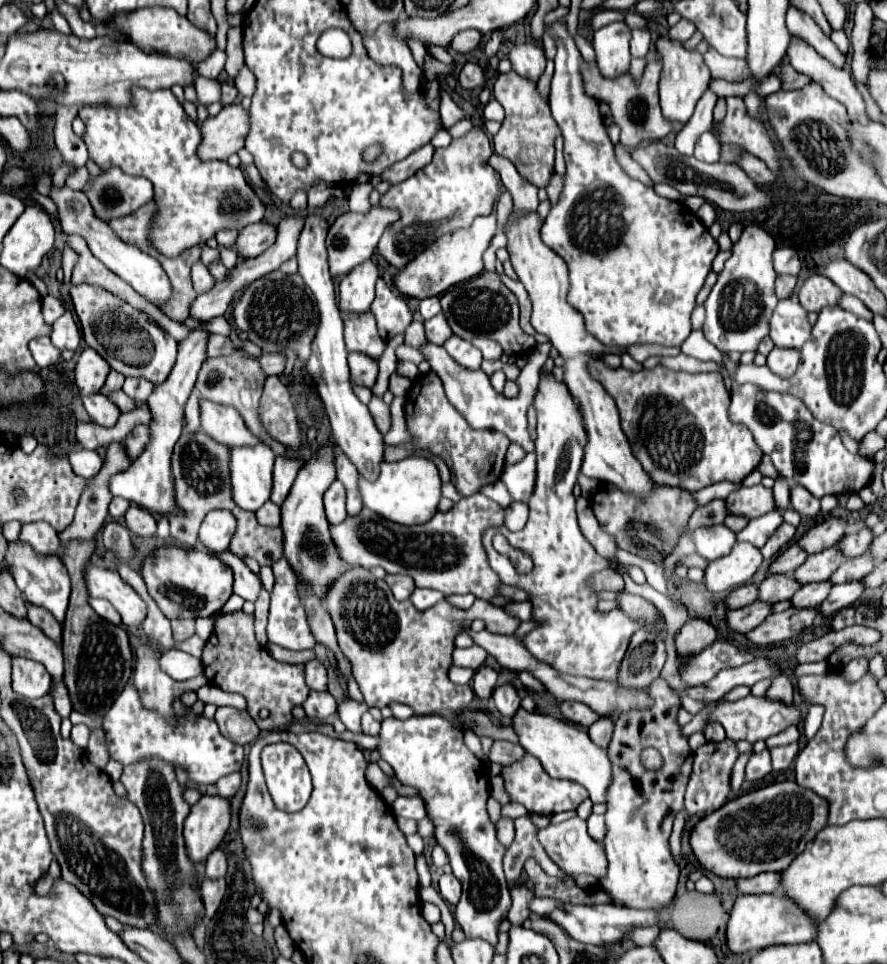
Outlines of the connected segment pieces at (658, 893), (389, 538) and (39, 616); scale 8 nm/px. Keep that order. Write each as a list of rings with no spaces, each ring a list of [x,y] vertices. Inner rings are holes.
[[[657,677],[649,685],[653,707],[649,707],[649,711],[629,711],[629,715],[619,715],[609,743],[613,783],[609,783],[605,811],[607,835],[603,839],[609,869],[601,887],[611,895],[615,905],[661,911],[675,895],[679,867],[669,851],[669,835],[675,815],[683,809],[693,751],[687,743],[687,735],[681,733],[681,725],[677,723],[681,699],[677,699],[673,691],[675,689],[663,677]],[[645,747],[655,747],[663,755],[665,765],[659,771],[647,771],[641,765],[639,755]]]
[[[475,493],[461,499],[445,513],[437,511],[437,515],[423,525],[403,527],[363,507],[359,515],[349,515],[345,523],[331,525],[329,529],[341,559],[349,565],[361,565],[367,569],[381,565],[387,573],[413,577],[417,587],[429,587],[441,593],[473,593],[477,599],[491,601],[499,595],[503,583],[489,567],[481,535],[493,525],[503,525],[503,507],[485,495]]]
[[[29,605],[27,607],[27,619],[35,627],[41,627],[41,631],[45,631],[45,635],[49,635],[49,639],[55,639],[55,643],[61,645],[61,625],[55,621],[55,617],[49,611]]]

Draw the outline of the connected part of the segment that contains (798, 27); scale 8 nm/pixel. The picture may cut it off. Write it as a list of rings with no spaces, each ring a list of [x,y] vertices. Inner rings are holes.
[[[789,7],[789,11],[787,11],[787,29],[789,29],[791,35],[797,35],[797,37],[805,39],[807,43],[811,43],[835,67],[845,67],[847,55],[841,53],[837,49],[837,45],[829,37],[823,35],[821,27],[817,27],[817,23],[809,15],[805,15],[803,11],[799,11],[795,7]]]

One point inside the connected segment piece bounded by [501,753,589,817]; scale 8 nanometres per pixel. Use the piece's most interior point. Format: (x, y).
(525, 781)

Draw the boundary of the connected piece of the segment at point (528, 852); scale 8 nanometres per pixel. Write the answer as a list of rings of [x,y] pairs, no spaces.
[[[529,815],[515,819],[515,841],[507,849],[503,859],[503,869],[509,885],[515,885],[519,881],[519,873],[523,871],[523,863],[527,857],[535,857],[547,875],[565,877],[565,873],[547,857],[543,847],[537,843],[537,831],[539,829]]]

